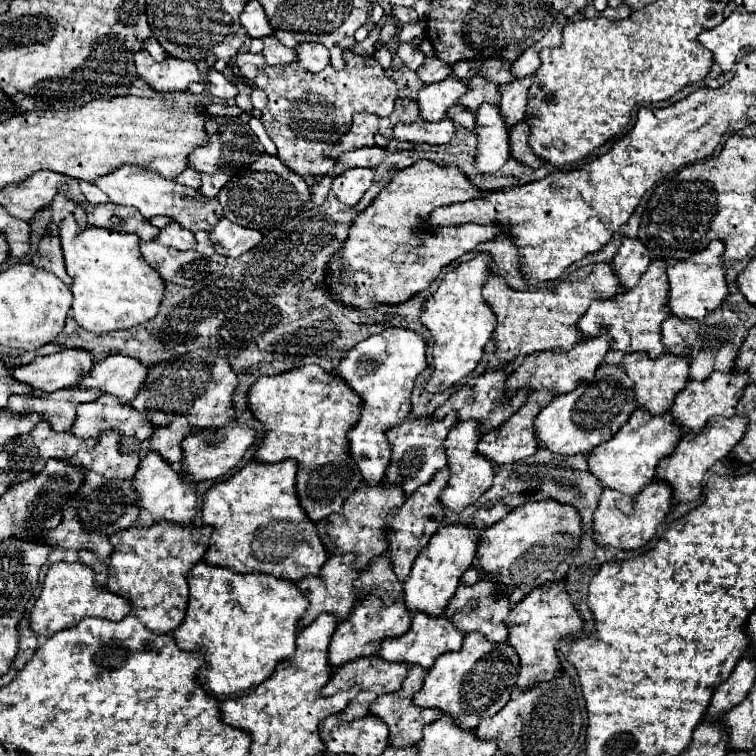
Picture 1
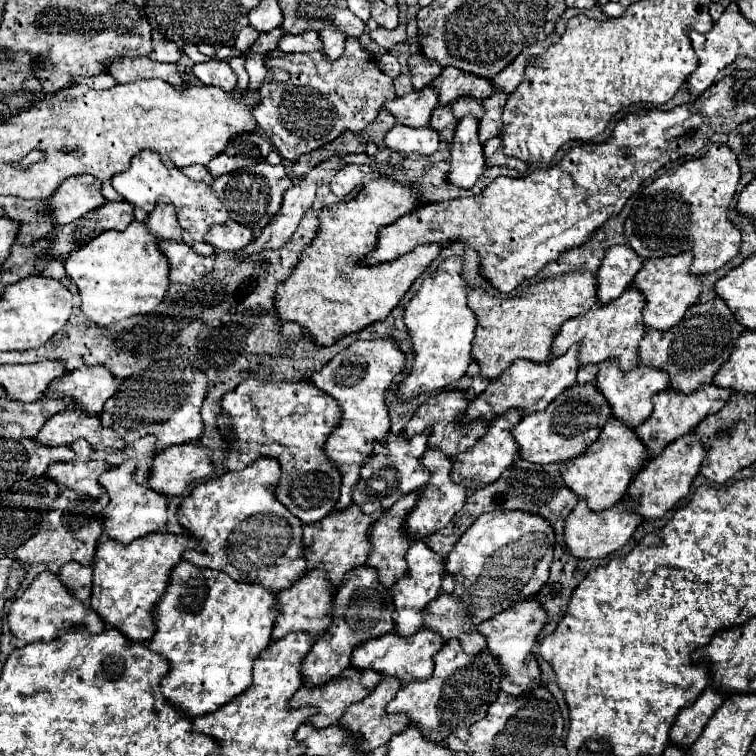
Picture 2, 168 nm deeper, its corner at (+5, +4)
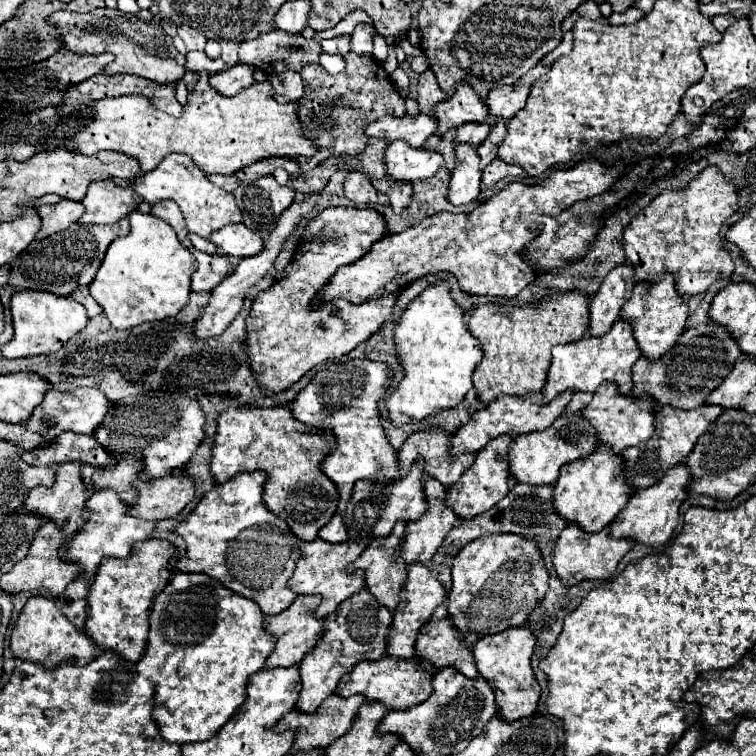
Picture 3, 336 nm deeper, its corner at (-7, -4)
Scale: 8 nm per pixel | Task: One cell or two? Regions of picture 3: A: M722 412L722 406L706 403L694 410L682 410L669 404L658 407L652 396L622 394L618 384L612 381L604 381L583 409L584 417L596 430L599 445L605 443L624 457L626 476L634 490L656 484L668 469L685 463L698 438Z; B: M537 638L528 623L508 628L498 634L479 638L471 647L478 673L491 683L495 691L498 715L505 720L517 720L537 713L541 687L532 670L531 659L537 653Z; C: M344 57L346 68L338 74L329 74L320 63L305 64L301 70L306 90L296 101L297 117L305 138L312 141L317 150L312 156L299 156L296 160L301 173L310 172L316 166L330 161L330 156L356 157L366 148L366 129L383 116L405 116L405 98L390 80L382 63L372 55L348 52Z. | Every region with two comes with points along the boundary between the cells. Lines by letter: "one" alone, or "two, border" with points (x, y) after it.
A: two, border (658, 407), (654, 413), (655, 429), (653, 433), (644, 442), (628, 446), (620, 452)
B: one
C: one

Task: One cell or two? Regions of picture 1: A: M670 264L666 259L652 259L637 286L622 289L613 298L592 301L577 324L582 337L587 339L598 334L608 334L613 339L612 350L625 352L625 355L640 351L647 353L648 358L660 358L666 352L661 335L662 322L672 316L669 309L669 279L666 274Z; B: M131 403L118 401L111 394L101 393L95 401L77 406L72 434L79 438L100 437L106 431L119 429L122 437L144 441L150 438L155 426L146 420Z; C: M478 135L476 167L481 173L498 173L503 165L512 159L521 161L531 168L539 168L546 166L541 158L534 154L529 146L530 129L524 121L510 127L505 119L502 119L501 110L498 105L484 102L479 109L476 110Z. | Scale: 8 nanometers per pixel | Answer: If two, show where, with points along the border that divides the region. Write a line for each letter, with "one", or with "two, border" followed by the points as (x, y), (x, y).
A: one
B: one
C: two, border (510, 127), (509, 151), (512, 158)

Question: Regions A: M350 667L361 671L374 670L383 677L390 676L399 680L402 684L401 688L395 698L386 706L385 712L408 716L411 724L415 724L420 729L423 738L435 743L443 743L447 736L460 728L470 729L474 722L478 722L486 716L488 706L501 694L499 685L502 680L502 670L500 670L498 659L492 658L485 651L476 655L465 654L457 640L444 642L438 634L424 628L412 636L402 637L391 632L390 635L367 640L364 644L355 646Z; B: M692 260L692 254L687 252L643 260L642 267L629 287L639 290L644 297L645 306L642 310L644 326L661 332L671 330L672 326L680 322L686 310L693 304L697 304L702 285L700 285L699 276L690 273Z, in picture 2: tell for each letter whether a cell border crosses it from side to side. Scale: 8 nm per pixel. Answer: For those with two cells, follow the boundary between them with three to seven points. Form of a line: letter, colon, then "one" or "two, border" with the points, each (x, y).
A: two, border (445, 642), (432, 657), (433, 669), (427, 679), (409, 681), (402, 684)
B: one

